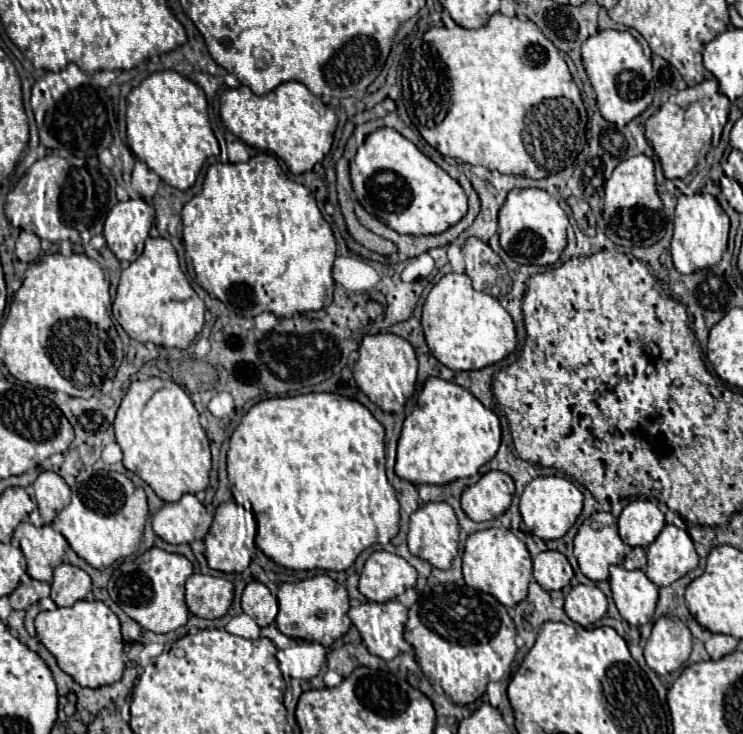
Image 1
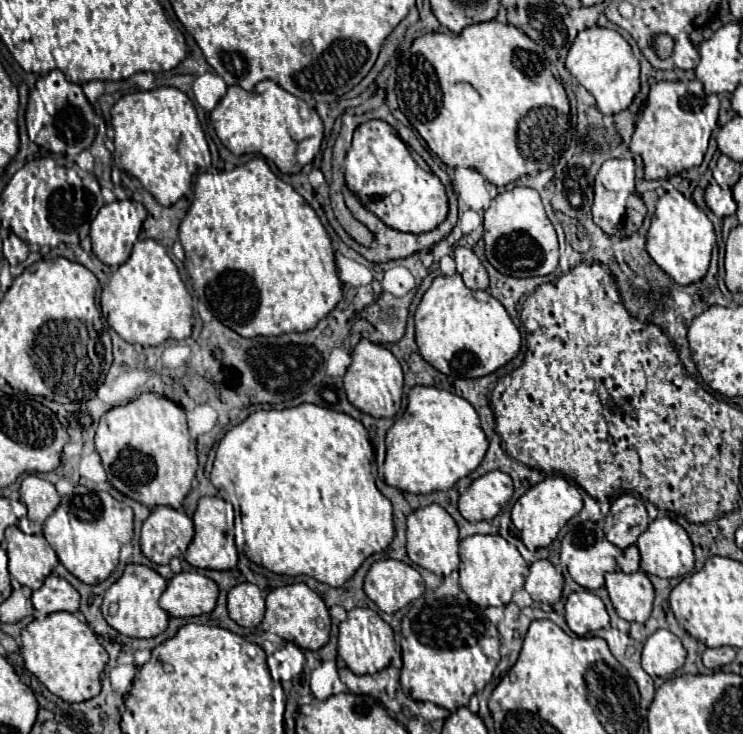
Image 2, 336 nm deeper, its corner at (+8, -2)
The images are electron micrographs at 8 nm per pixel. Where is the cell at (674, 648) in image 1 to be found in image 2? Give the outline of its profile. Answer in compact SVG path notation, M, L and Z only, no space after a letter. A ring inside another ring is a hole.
M667 629L655 631L645 643L643 643L643 657L641 657L641 667L651 675L651 677L667 677L679 671L685 663L685 647Z

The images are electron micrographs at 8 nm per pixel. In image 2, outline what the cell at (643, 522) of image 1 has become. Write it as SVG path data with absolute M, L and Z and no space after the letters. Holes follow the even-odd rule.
M625 493L611 503L611 509L605 517L605 537L619 549L625 549L637 541L647 525L649 517L643 499Z

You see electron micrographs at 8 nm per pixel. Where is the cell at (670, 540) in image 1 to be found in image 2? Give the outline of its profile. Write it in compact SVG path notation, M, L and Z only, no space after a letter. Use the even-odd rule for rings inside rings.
M661 517L649 523L647 531L639 535L637 539L637 547L641 551L641 571L649 573L649 575L657 575L657 577L683 577L687 573L693 571L695 567L695 557L693 557L693 545L689 535L685 533L685 529L669 519L669 517Z

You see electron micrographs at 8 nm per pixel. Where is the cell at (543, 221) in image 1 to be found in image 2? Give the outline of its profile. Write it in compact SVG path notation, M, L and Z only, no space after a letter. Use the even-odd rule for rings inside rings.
M515 187L499 193L485 211L485 257L503 275L537 277L549 275L559 263L559 245L551 221L545 215L541 197L531 187Z

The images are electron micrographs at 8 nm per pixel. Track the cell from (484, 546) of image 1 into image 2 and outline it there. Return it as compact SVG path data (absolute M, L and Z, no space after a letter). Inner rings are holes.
M471 535L459 545L459 585L465 595L479 607L503 607L511 601L511 595L523 589L529 565L521 557L515 545L507 543L501 535Z

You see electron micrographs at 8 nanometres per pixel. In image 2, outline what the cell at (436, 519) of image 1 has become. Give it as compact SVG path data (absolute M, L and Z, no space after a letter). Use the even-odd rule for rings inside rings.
M433 503L429 507L413 511L407 517L407 555L415 565L419 565L419 567L423 567L435 575L445 577L445 575L453 573L459 565L457 549L459 549L457 523L453 521L453 517L443 507Z

